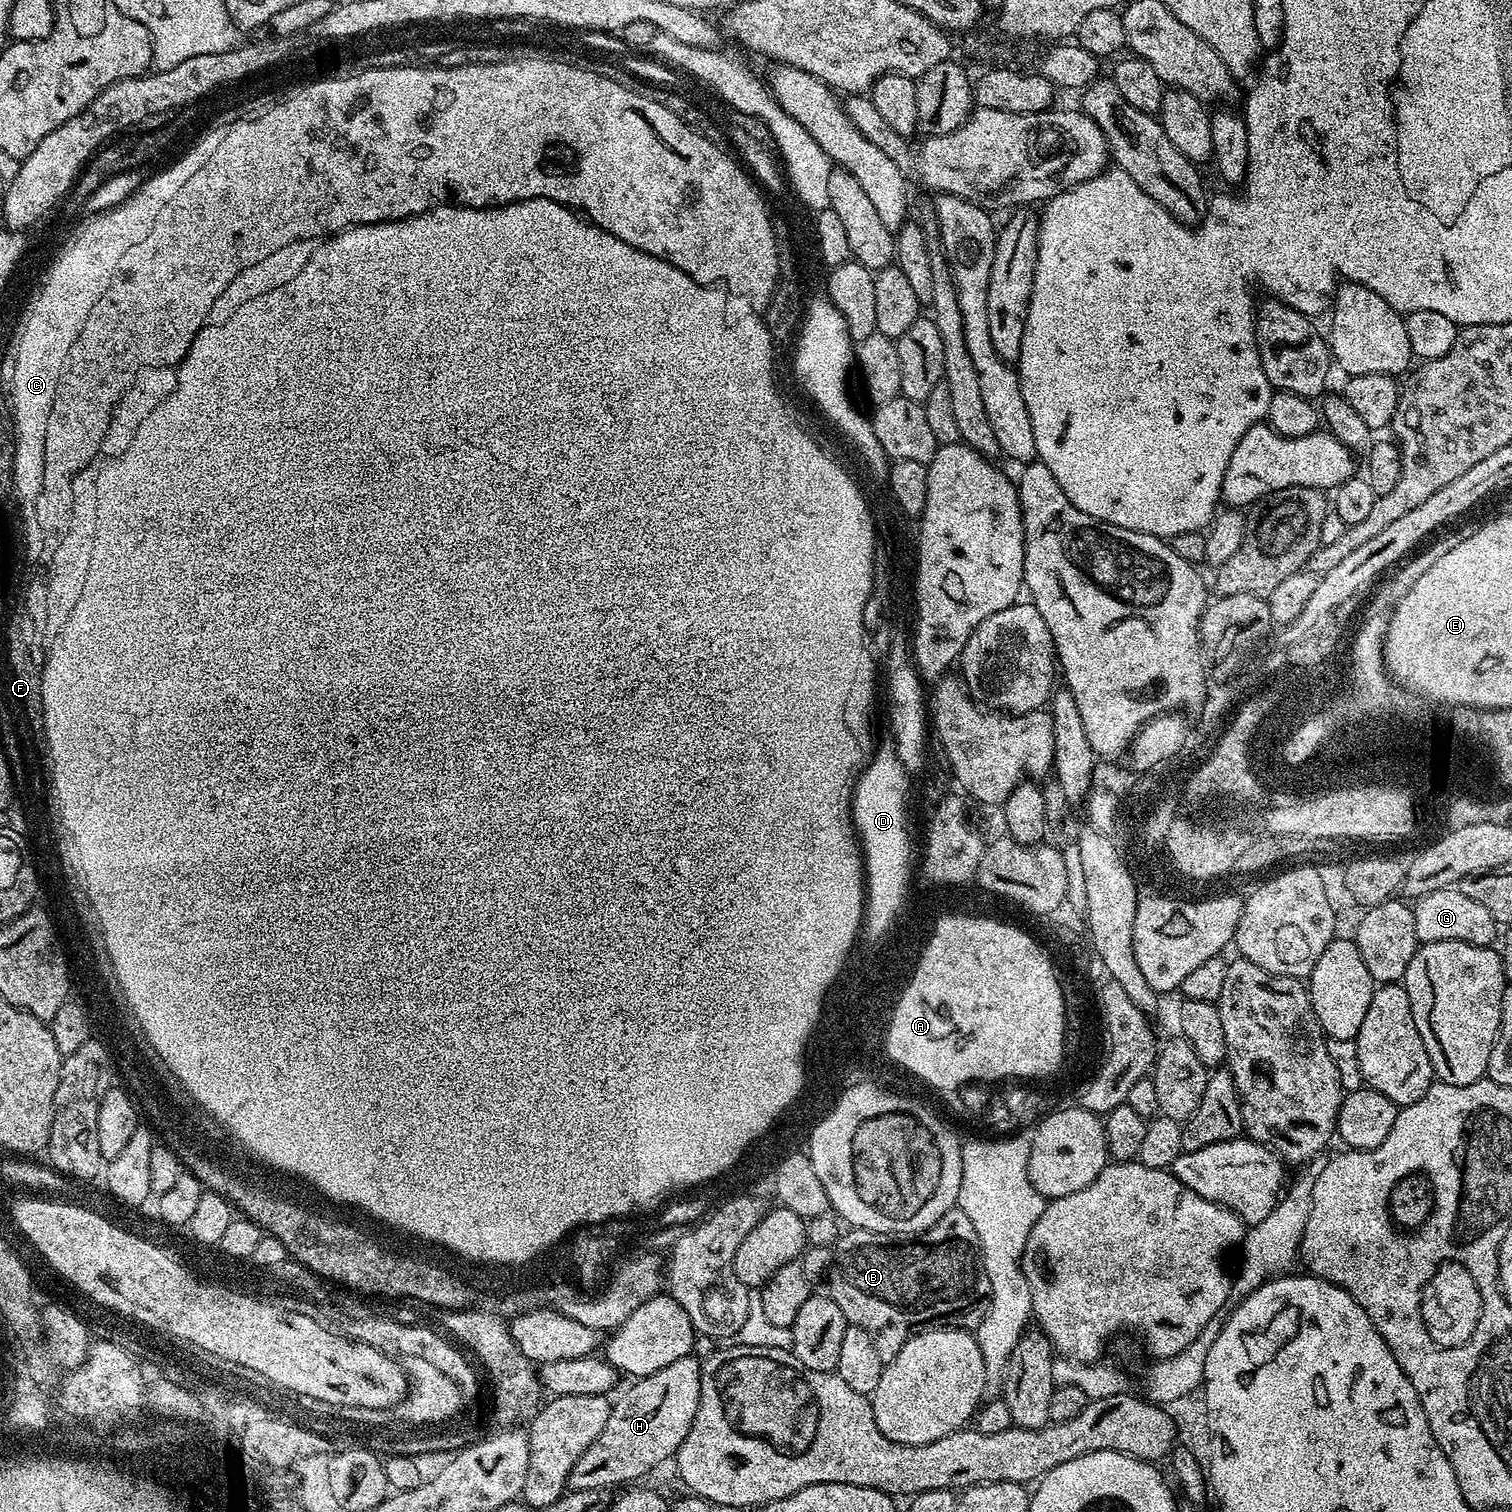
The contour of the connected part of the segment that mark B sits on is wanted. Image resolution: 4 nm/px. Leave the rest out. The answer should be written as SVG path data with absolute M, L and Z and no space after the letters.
M959 1206L942 1214L934 1226L911 1238L903 1234L867 1232L861 1228L841 1235L834 1245L832 1268L826 1277L827 1295L838 1302L849 1324L862 1326L874 1338L878 1358L893 1360L909 1338L925 1326L947 1326L975 1330L987 1314L992 1297L992 1283L986 1278L986 1266L980 1253L974 1222Z

